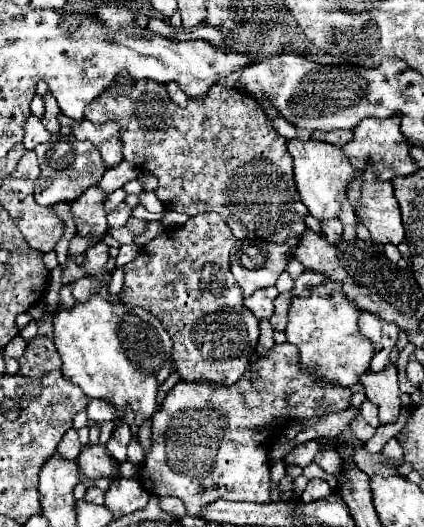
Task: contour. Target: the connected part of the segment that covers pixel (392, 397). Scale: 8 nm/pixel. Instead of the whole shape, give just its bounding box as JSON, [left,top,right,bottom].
[361,363,401,425]

